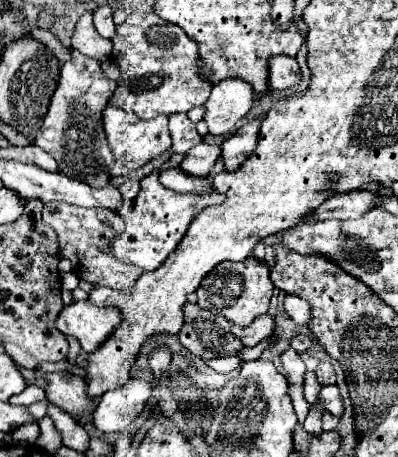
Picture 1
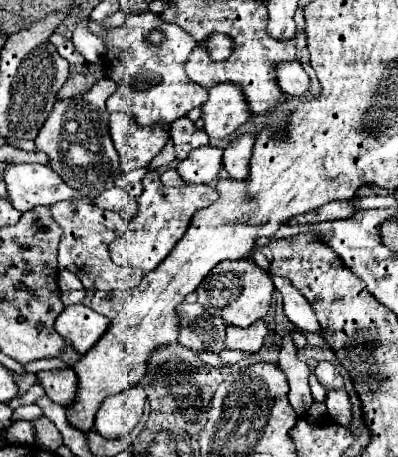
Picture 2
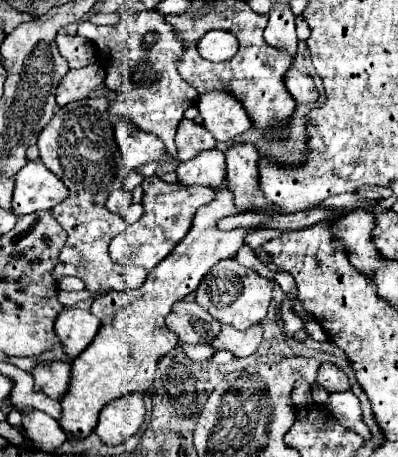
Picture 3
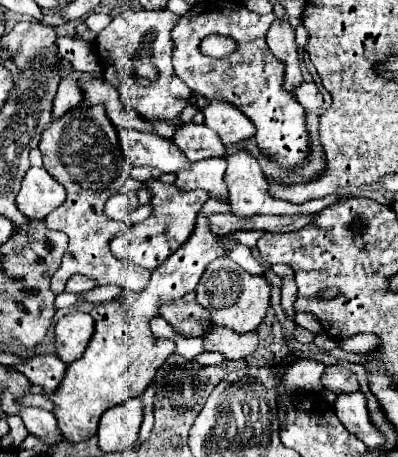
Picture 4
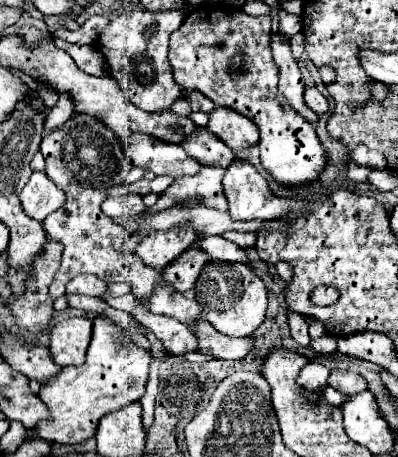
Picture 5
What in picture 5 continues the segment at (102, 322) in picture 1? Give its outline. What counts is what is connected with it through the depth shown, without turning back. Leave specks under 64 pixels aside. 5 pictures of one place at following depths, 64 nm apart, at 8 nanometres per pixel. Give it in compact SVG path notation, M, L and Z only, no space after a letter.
M74 316L60 320L50 332L50 356L60 366L84 364L86 350L90 344L92 322L86 316Z

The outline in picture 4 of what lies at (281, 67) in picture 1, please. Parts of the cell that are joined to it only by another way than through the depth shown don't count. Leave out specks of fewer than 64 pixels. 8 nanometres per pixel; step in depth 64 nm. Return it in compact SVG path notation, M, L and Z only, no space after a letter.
M304 82L300 88L296 88L296 100L306 110L318 110L324 104L324 98L314 82Z

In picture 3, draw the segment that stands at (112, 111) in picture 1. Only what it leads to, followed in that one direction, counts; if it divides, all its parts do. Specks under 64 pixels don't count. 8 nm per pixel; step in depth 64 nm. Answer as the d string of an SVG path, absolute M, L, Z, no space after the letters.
M118 120L114 126L114 134L120 146L120 156L128 170L136 170L146 162L166 162L166 146L160 138L150 132L140 132L134 124Z

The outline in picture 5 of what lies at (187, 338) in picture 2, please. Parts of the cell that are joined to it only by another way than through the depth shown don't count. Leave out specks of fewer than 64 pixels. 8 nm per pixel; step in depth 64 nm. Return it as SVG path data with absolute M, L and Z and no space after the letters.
M74 114L68 124L64 124L64 128L50 132L42 138L40 152L46 160L46 176L66 192L64 206L44 220L44 230L48 238L64 246L60 268L54 274L54 282L50 284L50 298L56 300L64 296L68 280L80 272L86 272L96 274L106 282L132 284L132 292L138 298L148 300L154 314L178 318L186 326L190 326L192 320L200 318L202 306L196 300L186 300L180 292L164 282L160 272L148 268L136 254L128 252L124 244L130 238L130 232L112 222L100 210L100 204L106 200L106 190L110 186L124 184L126 174L132 168L132 160L124 156L124 146L120 148L116 136L104 124L100 124L100 120L86 114Z

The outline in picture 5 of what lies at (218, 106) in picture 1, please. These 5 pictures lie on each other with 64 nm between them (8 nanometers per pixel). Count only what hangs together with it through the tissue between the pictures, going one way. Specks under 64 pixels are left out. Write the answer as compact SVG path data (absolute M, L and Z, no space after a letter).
M216 108L210 114L210 122L206 128L232 150L250 148L258 144L260 138L258 128L246 116L240 116L230 108Z

